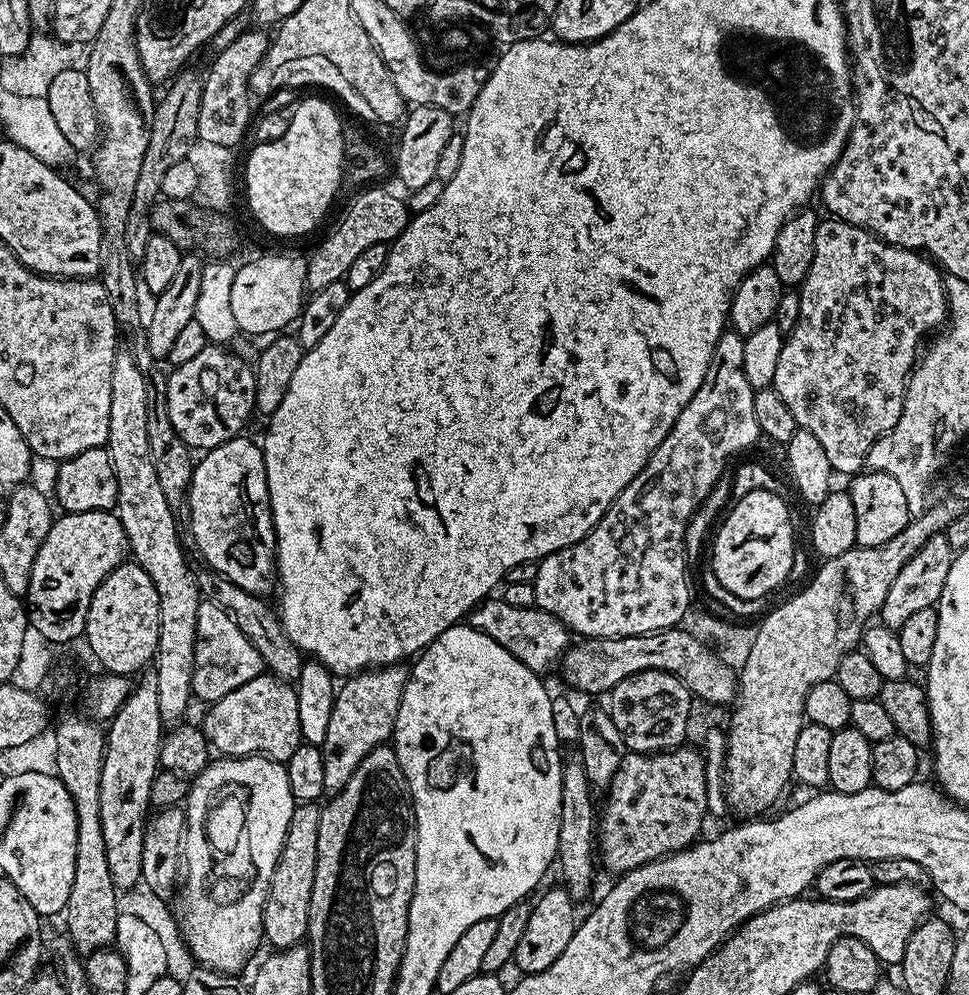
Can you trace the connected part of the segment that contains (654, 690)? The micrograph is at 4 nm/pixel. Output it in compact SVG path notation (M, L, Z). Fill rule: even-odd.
M646 670L630 674L607 693L606 700L606 711L618 726L628 752L666 752L685 743L694 697L683 682L668 672Z

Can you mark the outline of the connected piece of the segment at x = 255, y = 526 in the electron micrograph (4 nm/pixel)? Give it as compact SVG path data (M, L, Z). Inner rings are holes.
M241 434L222 442L222 446L207 449L204 456L195 461L192 469L192 481L188 487L188 520L192 523L192 540L196 543L196 552L205 560L213 572L222 574L230 582L242 586L242 590L257 594L273 591L276 570L276 531L272 521L270 490L266 482L266 462L264 449L259 443L247 440Z

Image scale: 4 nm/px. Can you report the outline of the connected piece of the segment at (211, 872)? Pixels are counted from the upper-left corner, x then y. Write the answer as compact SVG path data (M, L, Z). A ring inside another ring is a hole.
M266 756L216 758L191 781L182 849L182 864L186 871L174 904L174 915L197 965L213 968L215 972L236 974L262 944L262 914L270 878L274 878L286 838L286 826L290 826L290 814L294 814L297 803L290 790L287 767Z

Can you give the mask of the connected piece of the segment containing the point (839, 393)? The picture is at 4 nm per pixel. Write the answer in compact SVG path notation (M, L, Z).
M835 218L821 219L816 225L814 234L814 262L810 262L810 274L806 276L798 291L800 293L800 305L798 306L798 326L787 333L782 350L782 358L778 358L778 371L774 373L774 382L778 398L790 406L790 414L794 414L794 422L797 428L804 428L818 442L822 442L822 450L826 450L826 458L830 458L830 466L833 473L848 472L855 474L865 467L868 451L878 438L888 435L892 427L898 422L904 405L904 395L908 389L908 378L912 375L912 369L918 363L918 351L920 336L927 332L935 333L945 327L948 319L948 291L944 289L945 277L941 269L927 255L921 254L910 248L899 248L879 240L874 234L870 234L867 228L859 228L845 220Z

